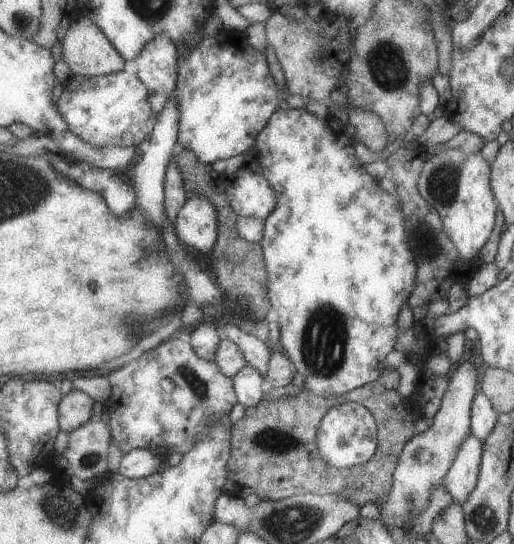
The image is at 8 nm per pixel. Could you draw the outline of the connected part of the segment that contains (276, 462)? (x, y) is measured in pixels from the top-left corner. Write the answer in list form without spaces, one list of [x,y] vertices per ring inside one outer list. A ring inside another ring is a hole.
[[[380,381],[358,386],[342,395],[316,395],[303,390],[295,396],[283,396],[275,401],[261,399],[254,407],[248,408],[245,416],[233,427],[229,476],[231,487],[244,493],[255,493],[261,501],[276,501],[305,493],[333,493],[343,496],[358,508],[365,503],[379,506],[392,487],[392,472],[402,446],[415,436],[416,420],[411,417],[413,411],[417,410],[410,398],[386,389]],[[349,401],[364,406],[375,419],[376,449],[373,456],[362,465],[336,469],[320,457],[316,430],[331,407]]]

